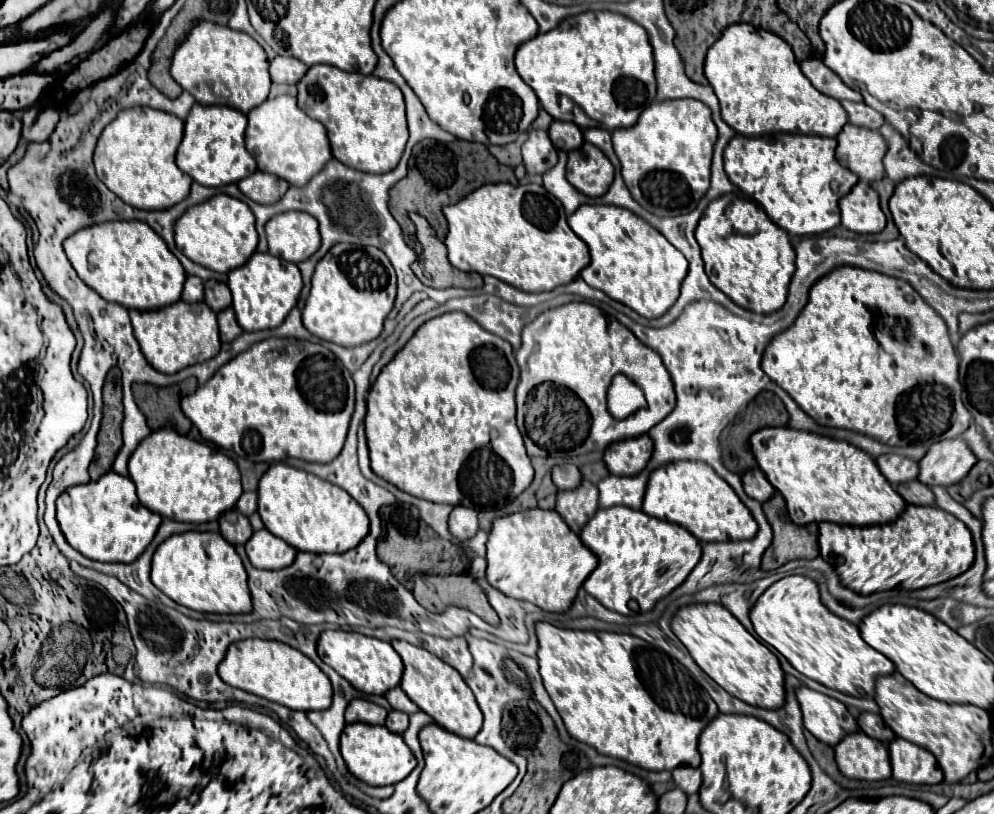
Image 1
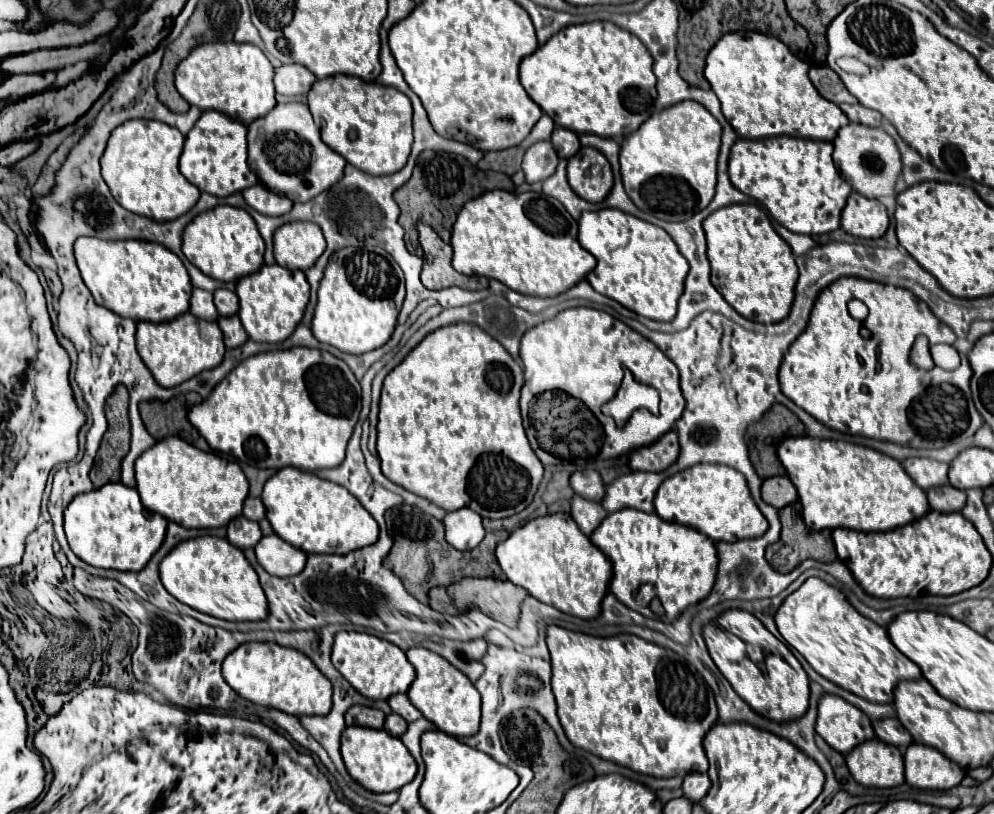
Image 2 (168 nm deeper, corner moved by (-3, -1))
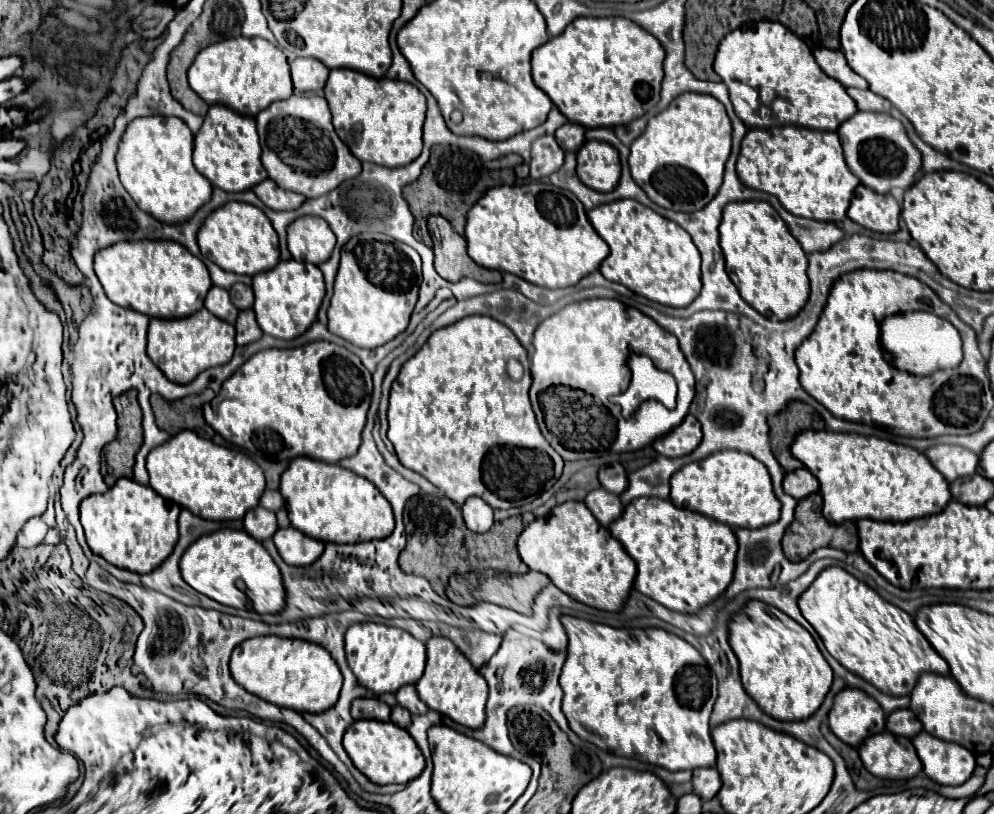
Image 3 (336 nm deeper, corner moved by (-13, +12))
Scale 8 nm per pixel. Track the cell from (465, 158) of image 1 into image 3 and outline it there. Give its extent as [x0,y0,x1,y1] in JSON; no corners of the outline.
[404,146,496,246]

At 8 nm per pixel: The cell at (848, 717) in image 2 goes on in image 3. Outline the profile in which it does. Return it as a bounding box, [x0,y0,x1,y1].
[828,688,886,746]

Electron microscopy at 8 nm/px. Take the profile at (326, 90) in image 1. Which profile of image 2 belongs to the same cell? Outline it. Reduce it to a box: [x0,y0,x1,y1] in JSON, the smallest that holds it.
[308,75,412,175]

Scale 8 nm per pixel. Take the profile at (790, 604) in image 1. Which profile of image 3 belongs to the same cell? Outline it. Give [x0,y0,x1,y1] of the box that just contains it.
[800,566,950,696]

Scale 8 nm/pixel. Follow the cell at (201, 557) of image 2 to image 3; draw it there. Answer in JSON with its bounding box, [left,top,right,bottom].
[180,530,286,614]

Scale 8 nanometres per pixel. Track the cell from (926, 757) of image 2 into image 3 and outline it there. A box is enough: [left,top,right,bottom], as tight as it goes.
[912,732,976,786]

